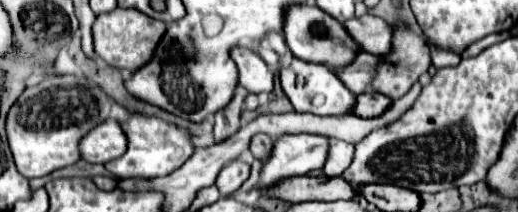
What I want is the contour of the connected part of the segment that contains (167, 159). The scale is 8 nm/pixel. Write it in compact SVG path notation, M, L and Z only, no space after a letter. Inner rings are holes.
M127 111L127 121L121 123L129 147L127 153L115 161L109 161L105 169L115 175L117 179L129 179L129 177L143 177L143 179L153 179L153 177L163 177L181 167L195 151L191 143L191 133L183 127L177 127L175 123L163 121L159 117L149 117L139 111Z

